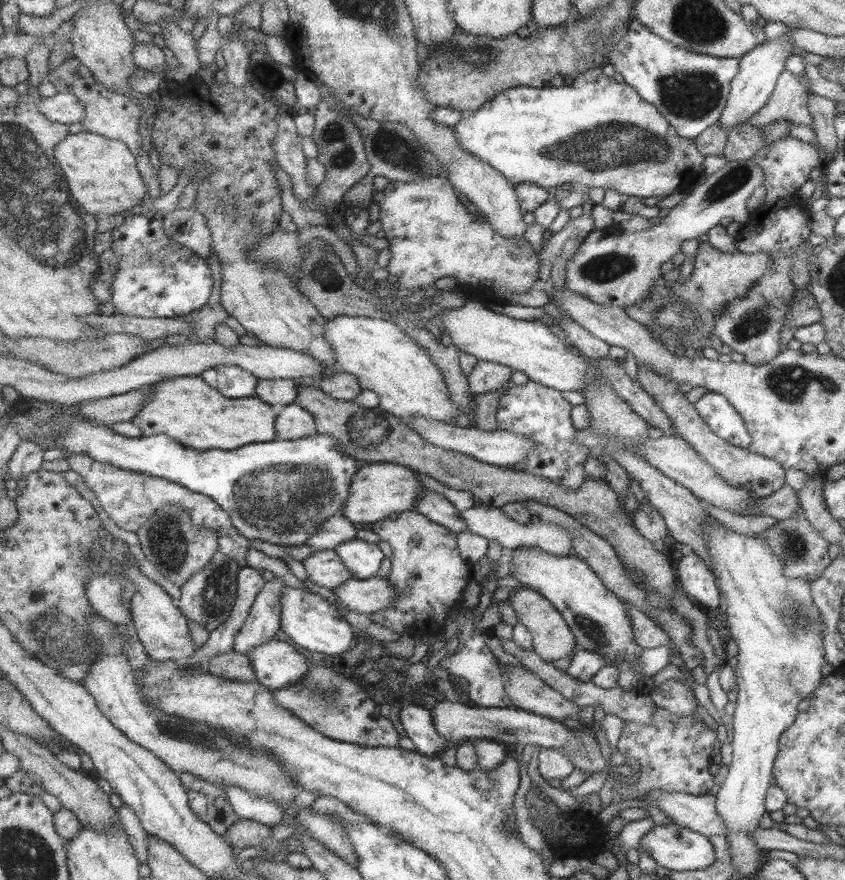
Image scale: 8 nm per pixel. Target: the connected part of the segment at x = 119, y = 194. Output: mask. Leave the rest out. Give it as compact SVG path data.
M86 131L71 134L67 140L57 144L56 160L61 164L75 200L81 204L81 208L85 208L85 211L92 215L116 215L125 210L136 211L139 209L141 200L148 196L148 184L141 177L137 158L132 154L132 149L119 140L110 140L105 136Z

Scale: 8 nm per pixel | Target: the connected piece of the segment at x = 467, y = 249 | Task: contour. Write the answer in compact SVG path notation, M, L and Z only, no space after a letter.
M439 175L435 177L425 177L425 179L421 179L421 181L411 181L409 183L391 181L387 184L384 190L373 191L372 201L375 201L380 207L380 221L382 222L382 230L385 232L388 249L390 251L390 259L387 266L384 270L389 274L390 280L396 281L399 286L403 288L407 288L411 291L417 290L417 288L422 288L425 290L429 288L429 286L434 286L435 282L440 278L445 277L453 277L459 283L460 286L477 286L479 290L482 287L491 288L494 294L497 296L499 302L507 303L508 298L515 293L520 293L521 291L528 291L531 287L535 286L535 284L539 281L539 263L537 256L533 253L533 249L529 245L528 241L525 241L523 238L506 238L505 236L501 236L500 232L496 232L496 229L492 227L492 224L487 220L475 220L474 216L471 214L467 214L467 208L459 202L459 198L457 198L458 192L454 187L452 187L451 180L448 177L439 177Z

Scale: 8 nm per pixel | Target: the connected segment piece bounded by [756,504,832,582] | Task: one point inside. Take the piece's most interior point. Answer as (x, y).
(804, 551)

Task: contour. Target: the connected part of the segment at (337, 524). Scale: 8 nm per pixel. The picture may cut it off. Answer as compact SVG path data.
M339 512L324 520L317 534L307 539L304 544L312 546L315 551L336 550L340 544L357 539L358 529L359 526Z

